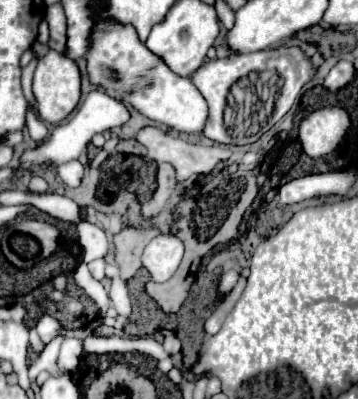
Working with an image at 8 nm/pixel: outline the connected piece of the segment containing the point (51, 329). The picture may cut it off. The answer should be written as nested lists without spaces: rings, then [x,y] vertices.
[[[42,312],[36,320],[36,332],[38,332],[38,336],[42,338],[44,344],[50,342],[58,334],[58,328],[60,328],[60,322],[54,320],[48,312]]]

